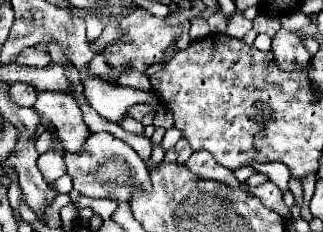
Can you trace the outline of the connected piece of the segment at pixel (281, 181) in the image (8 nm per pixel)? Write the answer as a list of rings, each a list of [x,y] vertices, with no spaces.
[[[256,162],[254,166],[256,172],[262,172],[266,174],[276,186],[280,186],[282,190],[288,188],[288,180],[290,180],[290,170],[288,166],[284,166],[282,162],[268,162],[268,164],[262,164],[262,162]]]

